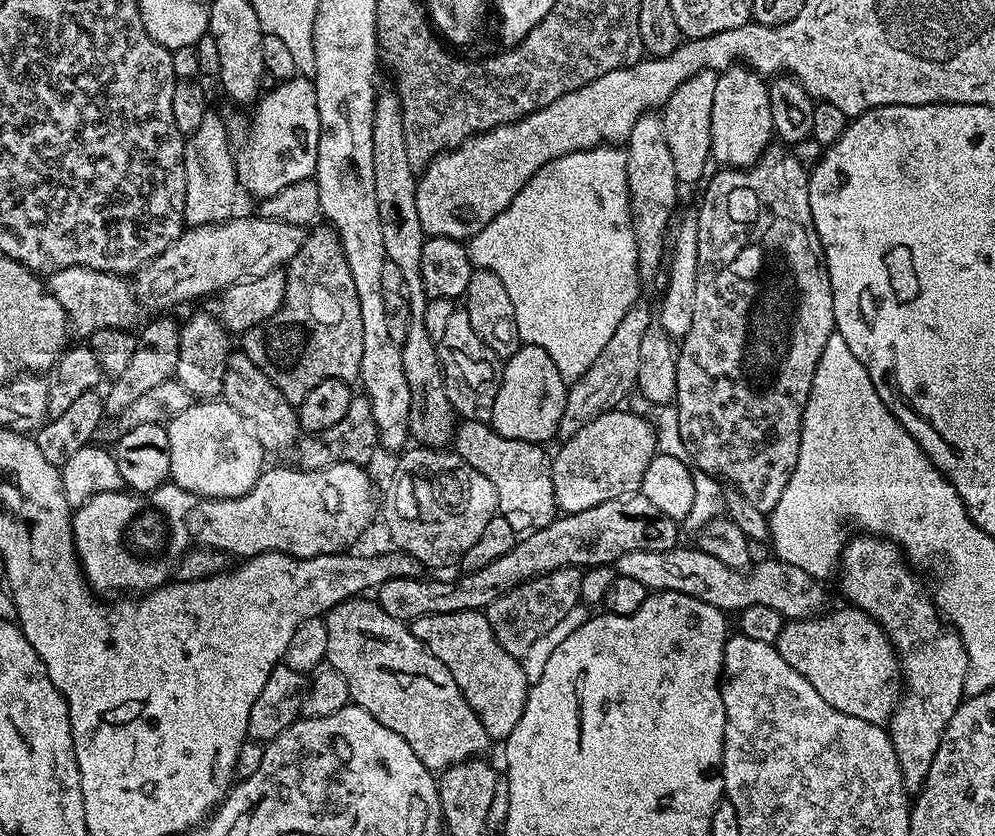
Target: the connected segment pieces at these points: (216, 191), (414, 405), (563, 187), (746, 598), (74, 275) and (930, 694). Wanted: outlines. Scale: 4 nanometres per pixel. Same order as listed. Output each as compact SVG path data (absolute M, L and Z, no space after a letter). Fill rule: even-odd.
M210 110L202 118L202 126L187 139L184 145L184 169L186 170L185 225L197 228L203 224L223 224L237 211L236 157L232 155L232 142L228 139L225 117L215 116Z
M387 87L377 91L374 106L374 198L378 198L378 218L382 222L382 246L386 246L386 259L402 270L412 311L406 342L400 345L402 370L406 370L406 382L410 386L408 435L417 445L425 448L444 448L453 443L458 417L452 409L450 398L446 398L437 341L426 334L424 325L424 311L430 297L422 286L422 246L426 233L416 206L418 176L406 154L400 99L395 87Z
M620 146L583 148L580 152L571 152L565 156L554 158L550 162L546 162L546 166L542 166L542 170L538 170L538 174L534 174L534 178L530 178L530 182L526 182L524 189L512 199L510 206L506 206L506 210L502 210L502 214L498 214L489 224L484 225L482 231L471 237L470 243L467 245L468 254L477 269L494 272L498 278L502 278L502 286L506 286L506 294L510 294L510 302L514 302L517 337L523 343L533 344L542 350L546 350L546 354L550 354L550 358L554 358L554 366L558 366L558 370L564 375L565 381L568 382L578 379L582 374L586 374L590 362L594 362L594 358L598 358L598 354L602 354L602 346L606 346L606 342L610 342L610 334L614 334L614 330L618 330L618 322L622 322L626 310L630 310L633 304L637 303L639 296L636 295L639 294L640 288L642 289L642 281L638 274L638 246L632 229L632 215L628 209L627 169L628 153ZM512 220L516 220L516 232L512 232ZM544 223L548 223L552 228L561 227L560 232L565 236L564 248L566 251L572 251L576 244L580 247L576 252L576 260L580 264L588 263L588 272L572 272L568 276L568 272L564 268L556 268L553 272L548 268L544 268L540 272L538 265L528 264L531 260L538 259L544 252L544 240L542 237L536 236L536 228L542 227Z
M677 546L670 551L631 551L622 555L614 565L619 575L635 578L649 591L690 594L723 612L741 612L752 605L769 605L786 620L811 619L824 604L824 586L816 577L792 566L785 560L769 556L750 569L736 570L699 547Z
M66 267L53 272L47 279L47 287L67 313L73 333L87 338L94 330L104 328L127 328L132 325L140 314L138 296L125 277L116 276L111 272L90 270L88 267Z
M856 534L844 546L844 555L838 565L840 588L849 605L872 617L884 629L896 655L900 657L900 671L906 687L900 697L900 703L892 711L892 719L886 725L886 731L892 745L894 754L898 758L898 766L902 770L904 786L909 793L915 794L926 782L926 774L930 774L930 762L934 762L934 754L942 742L942 734L954 718L960 701L965 699L964 683L968 673L968 655L964 649L964 642L959 632L946 626L933 597L912 577L913 569L910 567L905 555L891 540L883 536L871 534Z

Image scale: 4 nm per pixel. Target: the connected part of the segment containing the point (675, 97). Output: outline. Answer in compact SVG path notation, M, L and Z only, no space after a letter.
M704 68L698 74L686 78L686 82L682 82L682 86L678 86L674 94L670 94L662 109L666 144L670 146L670 154L674 157L674 174L681 185L696 184L700 179L703 181L709 171L708 164L712 160L710 110L714 110L717 75L714 70Z

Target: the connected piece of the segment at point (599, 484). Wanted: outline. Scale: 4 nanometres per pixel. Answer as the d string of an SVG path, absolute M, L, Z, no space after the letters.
M613 410L611 412L603 412L598 418L594 418L590 422L586 422L586 426L582 426L582 430L578 430L578 434L567 437L563 441L557 452L552 456L552 477L554 478L554 498L556 499L556 507L561 513L581 512L582 510L590 510L590 506L598 506L607 500L613 500L619 496L630 496L640 492L640 484L643 482L643 475L646 468L650 466L650 462L658 453L656 447L656 432L652 429L652 424L644 416L639 416L636 412L620 412L624 410Z

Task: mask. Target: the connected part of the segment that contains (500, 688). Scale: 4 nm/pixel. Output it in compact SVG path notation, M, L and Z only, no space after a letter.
M483 611L426 614L411 621L410 627L414 638L418 638L418 642L422 642L422 646L450 670L454 682L458 682L458 690L462 690L474 714L478 714L489 741L507 741L514 726L518 726L518 718L522 718L530 681L524 673L523 663L502 650L494 638L487 615Z

